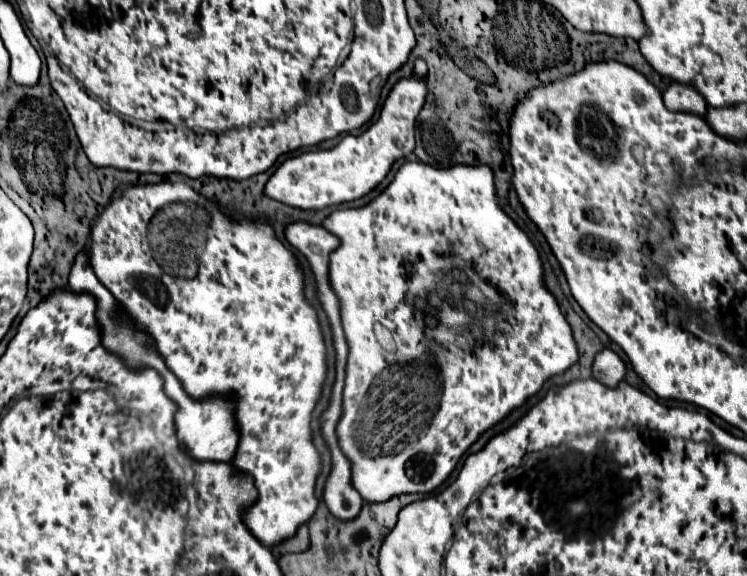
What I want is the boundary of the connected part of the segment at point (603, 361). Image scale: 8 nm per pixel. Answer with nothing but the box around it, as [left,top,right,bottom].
[592,348,626,386]

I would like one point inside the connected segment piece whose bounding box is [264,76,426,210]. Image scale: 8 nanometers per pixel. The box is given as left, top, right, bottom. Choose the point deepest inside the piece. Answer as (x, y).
(315, 180)

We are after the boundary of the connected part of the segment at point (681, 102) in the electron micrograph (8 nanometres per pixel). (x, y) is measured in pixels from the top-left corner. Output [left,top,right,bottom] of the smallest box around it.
[664,82,706,116]

